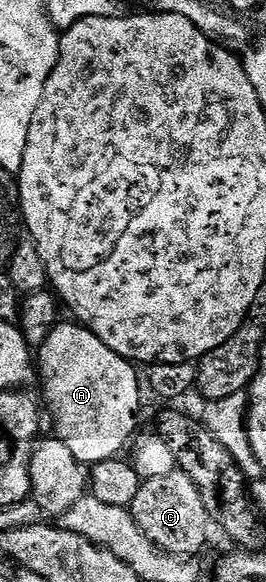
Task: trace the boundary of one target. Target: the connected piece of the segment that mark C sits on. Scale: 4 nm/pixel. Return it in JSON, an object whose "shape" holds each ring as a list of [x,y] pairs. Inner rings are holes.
{"shape":[[[181,471],[144,479],[129,511],[147,538],[168,554],[198,557],[197,554],[209,538],[211,519],[203,502],[202,492],[195,482]]]}

